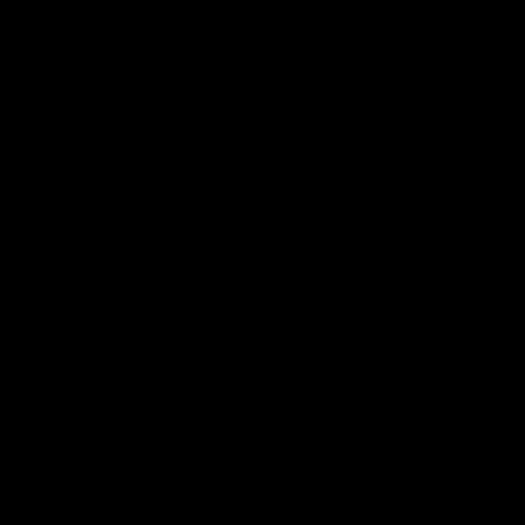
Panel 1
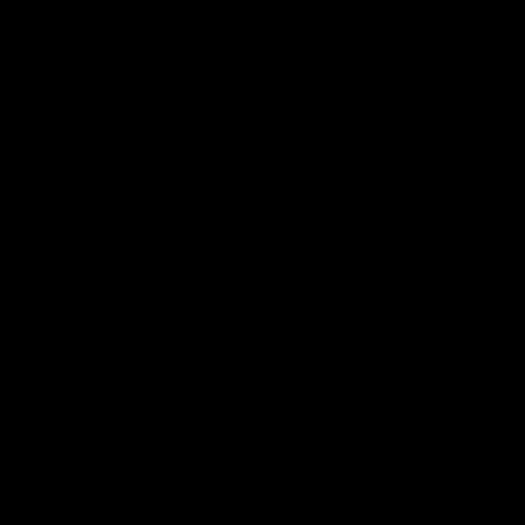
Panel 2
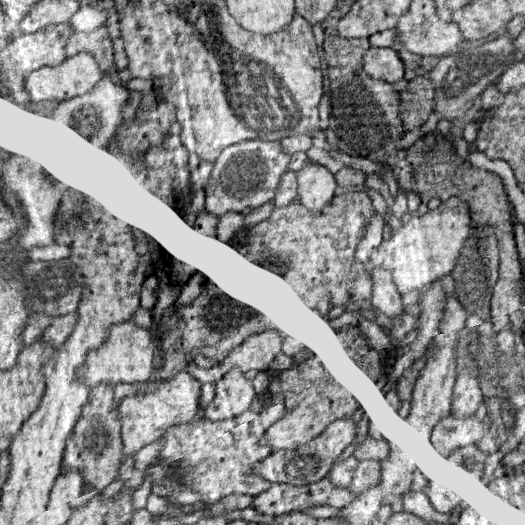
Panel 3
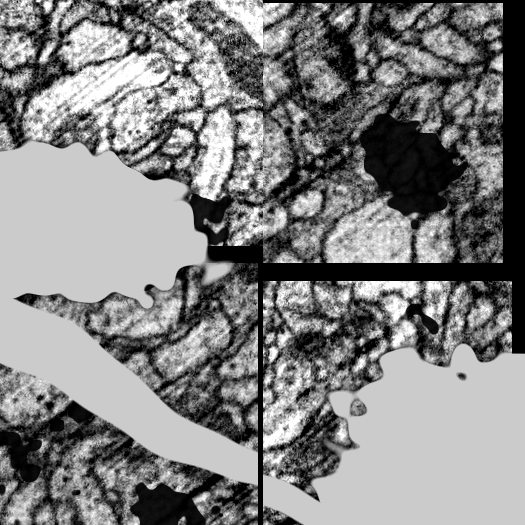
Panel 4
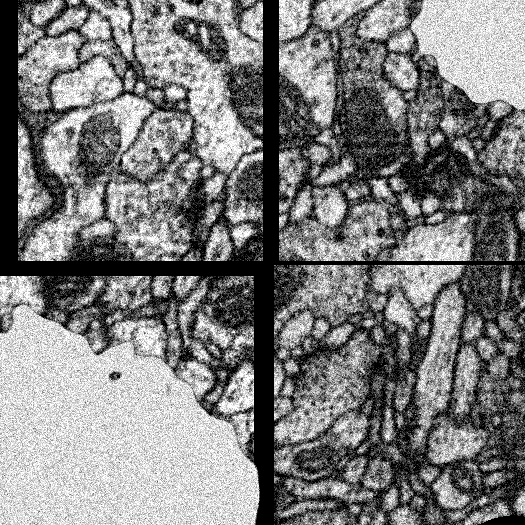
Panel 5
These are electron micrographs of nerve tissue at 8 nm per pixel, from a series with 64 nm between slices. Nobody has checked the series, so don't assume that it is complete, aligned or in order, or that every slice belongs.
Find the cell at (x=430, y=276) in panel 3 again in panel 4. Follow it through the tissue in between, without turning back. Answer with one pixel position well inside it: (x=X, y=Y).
(x=373, y=242)

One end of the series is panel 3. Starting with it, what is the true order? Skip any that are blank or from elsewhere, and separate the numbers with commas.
3, 5, 4

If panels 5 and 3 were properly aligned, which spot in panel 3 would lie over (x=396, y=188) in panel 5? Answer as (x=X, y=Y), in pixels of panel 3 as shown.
(x=384, y=175)

